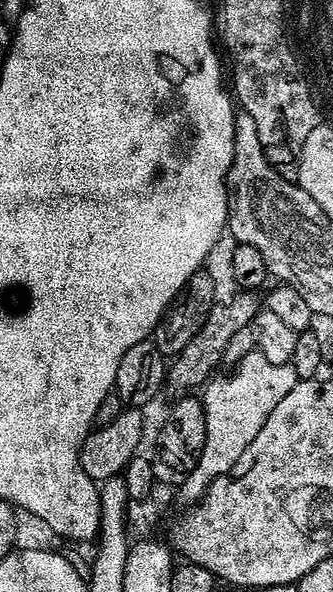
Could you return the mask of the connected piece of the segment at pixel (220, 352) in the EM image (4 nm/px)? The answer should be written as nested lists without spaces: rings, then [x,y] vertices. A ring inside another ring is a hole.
[[[239,290],[236,294],[238,295],[232,296],[227,303],[215,302],[204,325],[200,325],[200,333],[196,333],[196,337],[192,337],[192,341],[184,345],[179,355],[169,360],[168,370],[165,372],[165,394],[181,397],[197,392],[219,370],[217,367],[223,366],[225,350],[228,349],[233,334],[253,324],[260,310],[259,296],[253,290]]]

